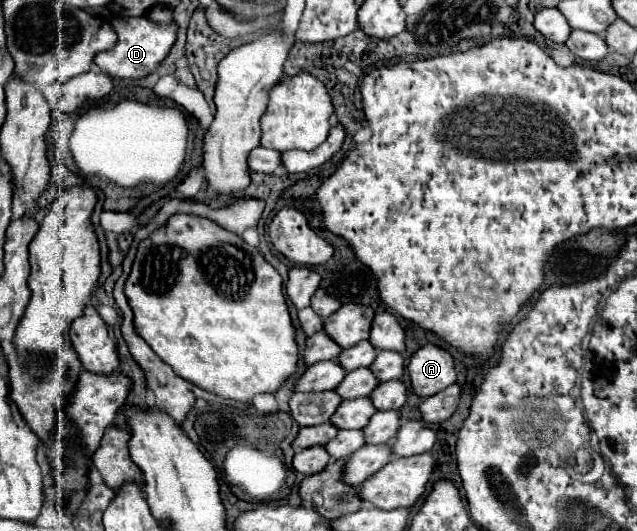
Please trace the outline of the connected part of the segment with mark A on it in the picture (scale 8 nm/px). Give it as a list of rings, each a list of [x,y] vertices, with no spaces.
[[[424,345],[408,361],[408,375],[412,393],[430,397],[456,381],[452,355],[436,345]]]

